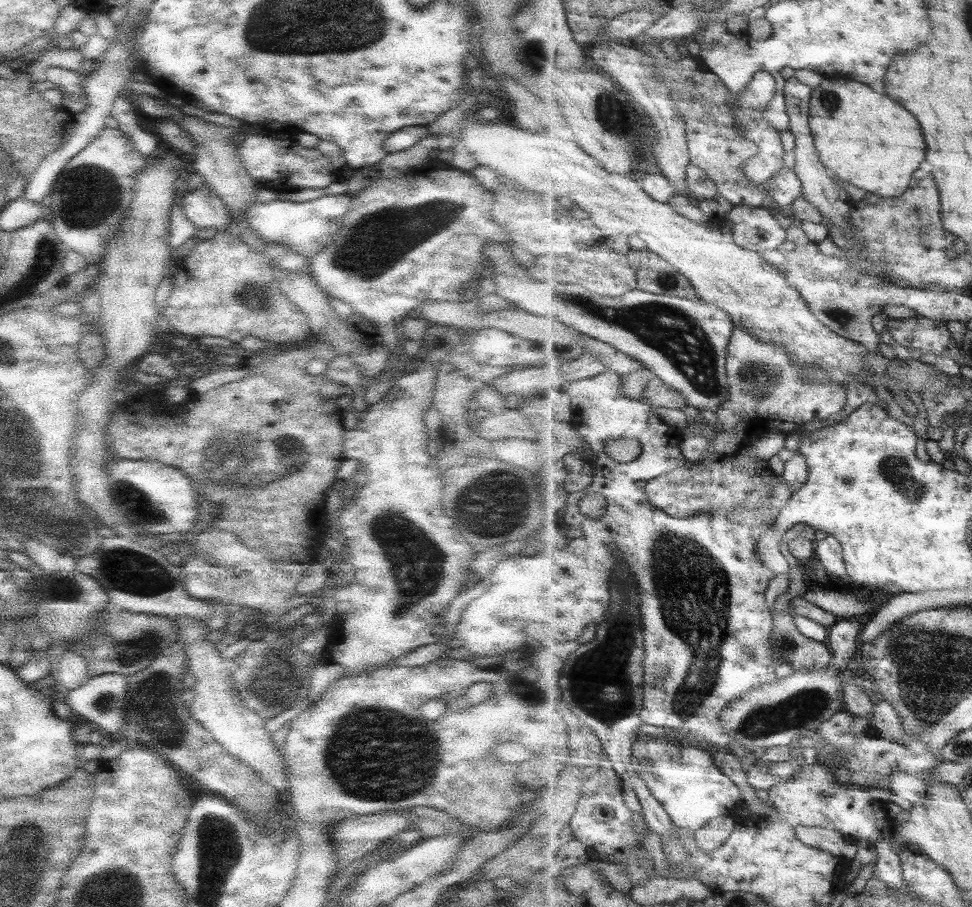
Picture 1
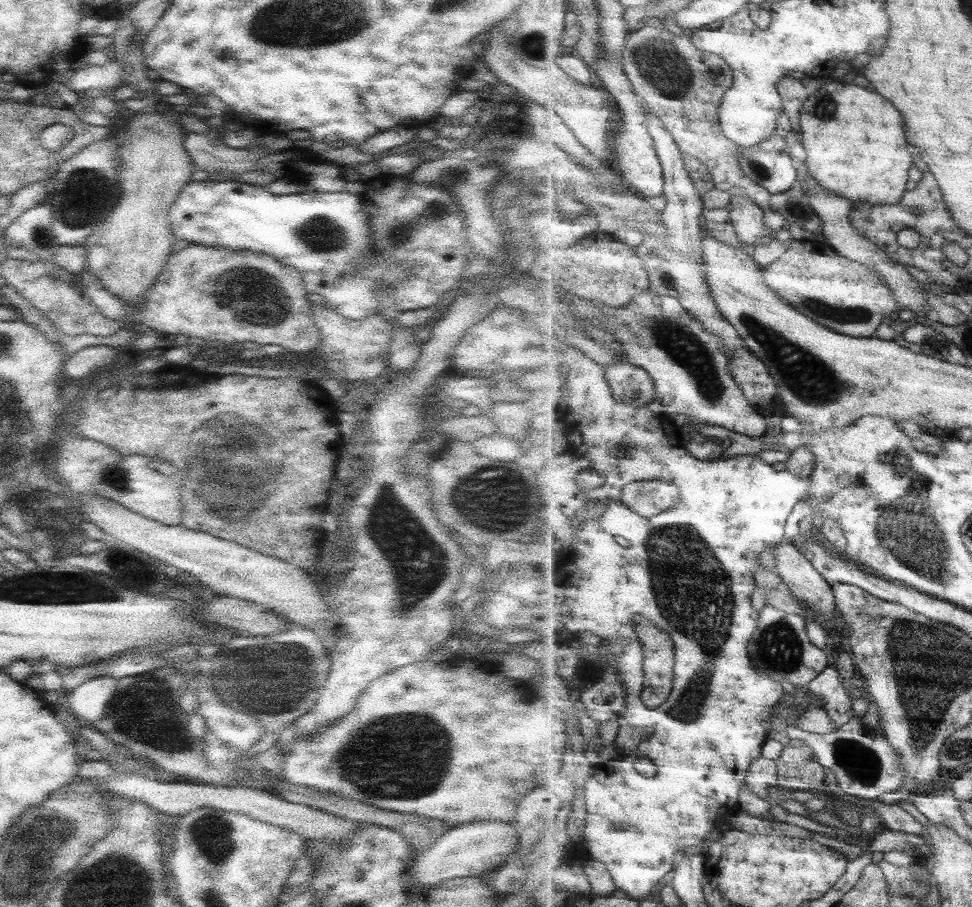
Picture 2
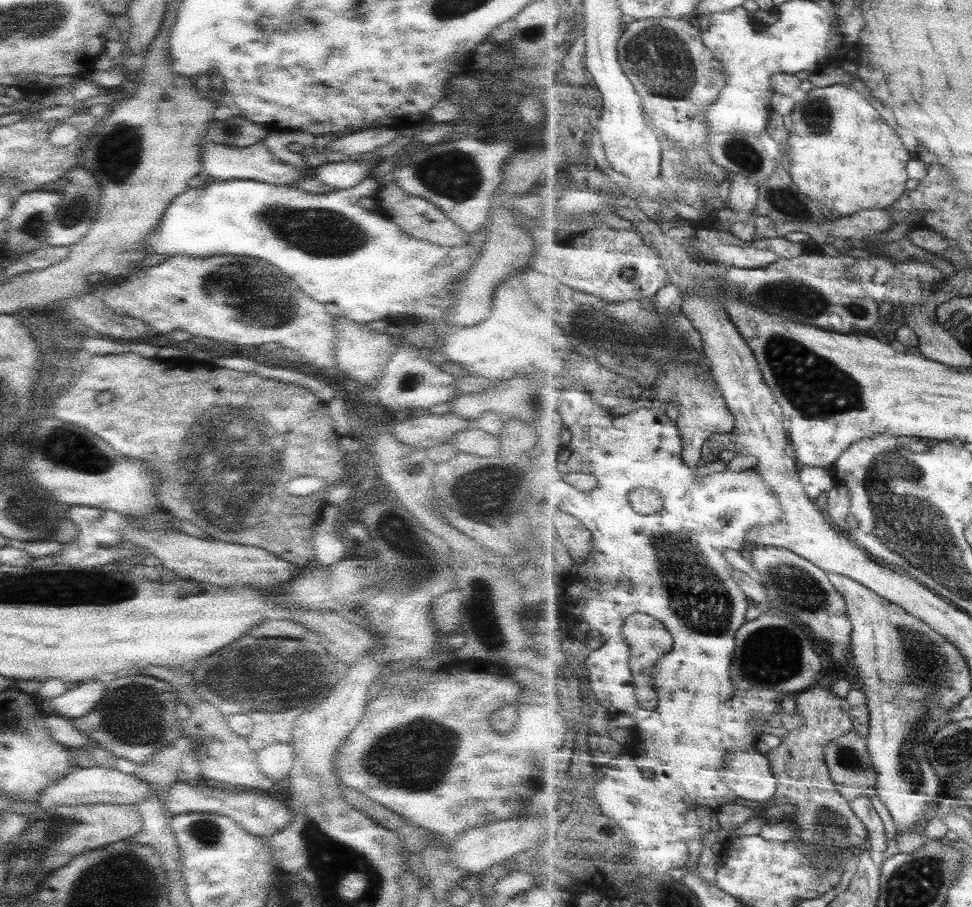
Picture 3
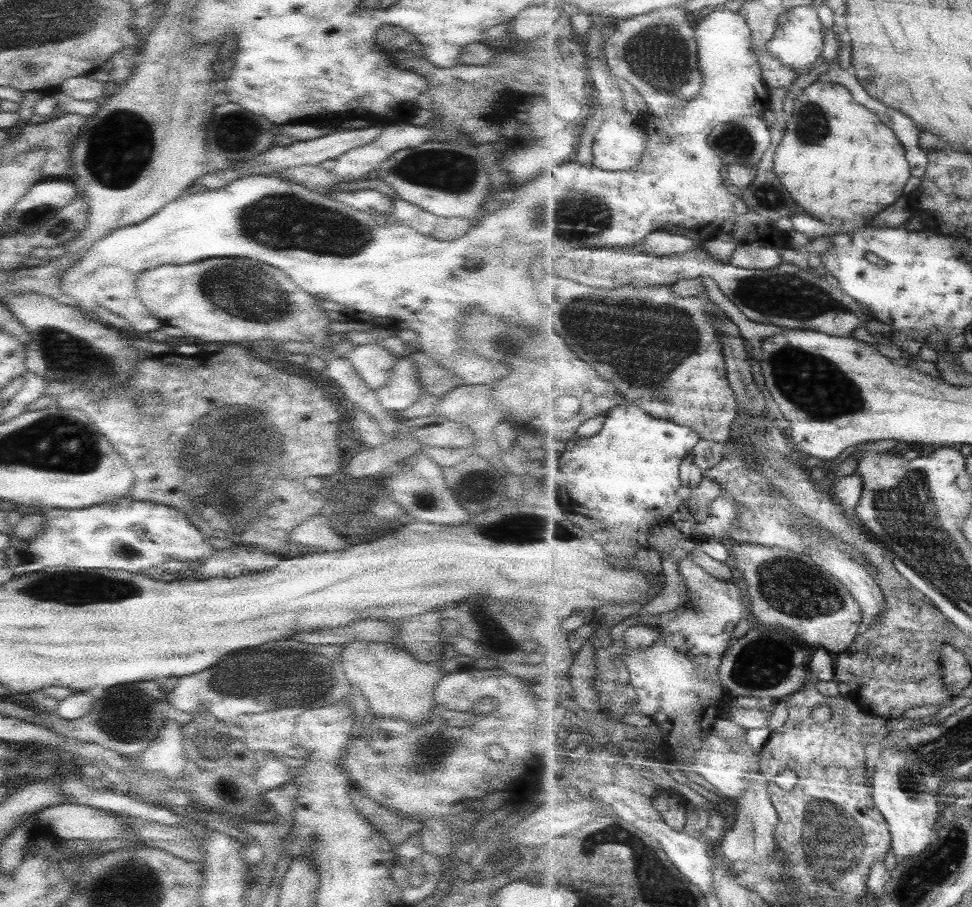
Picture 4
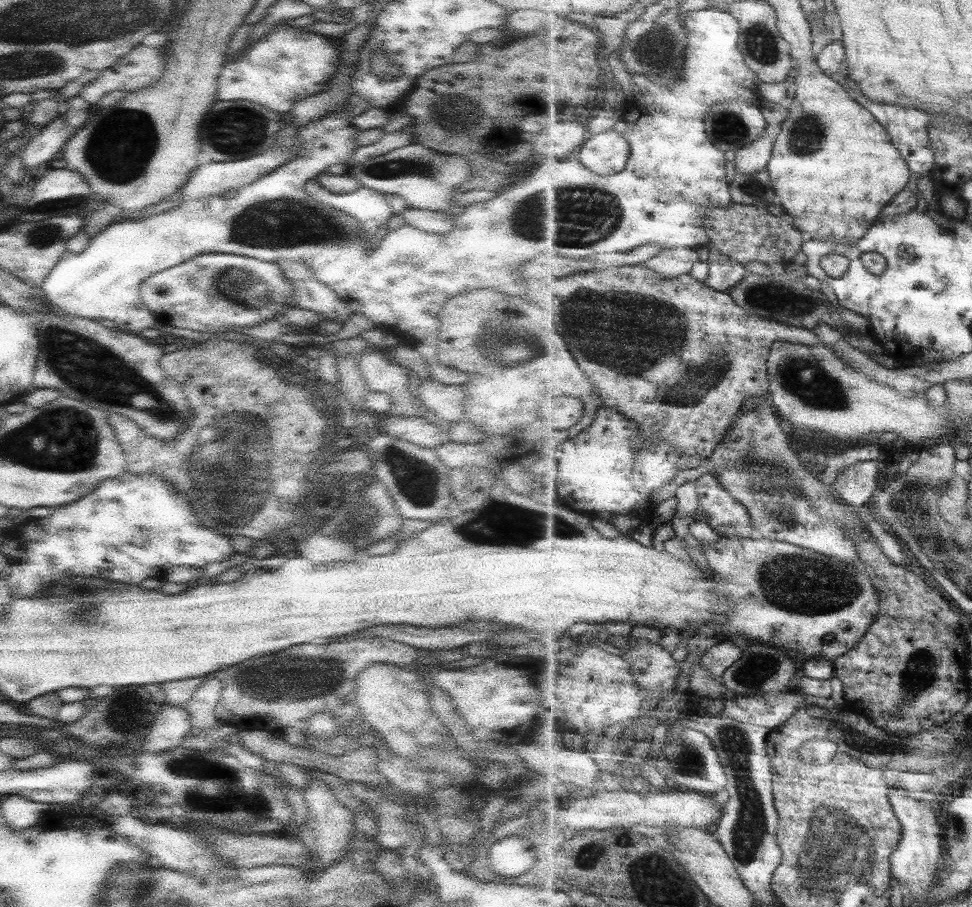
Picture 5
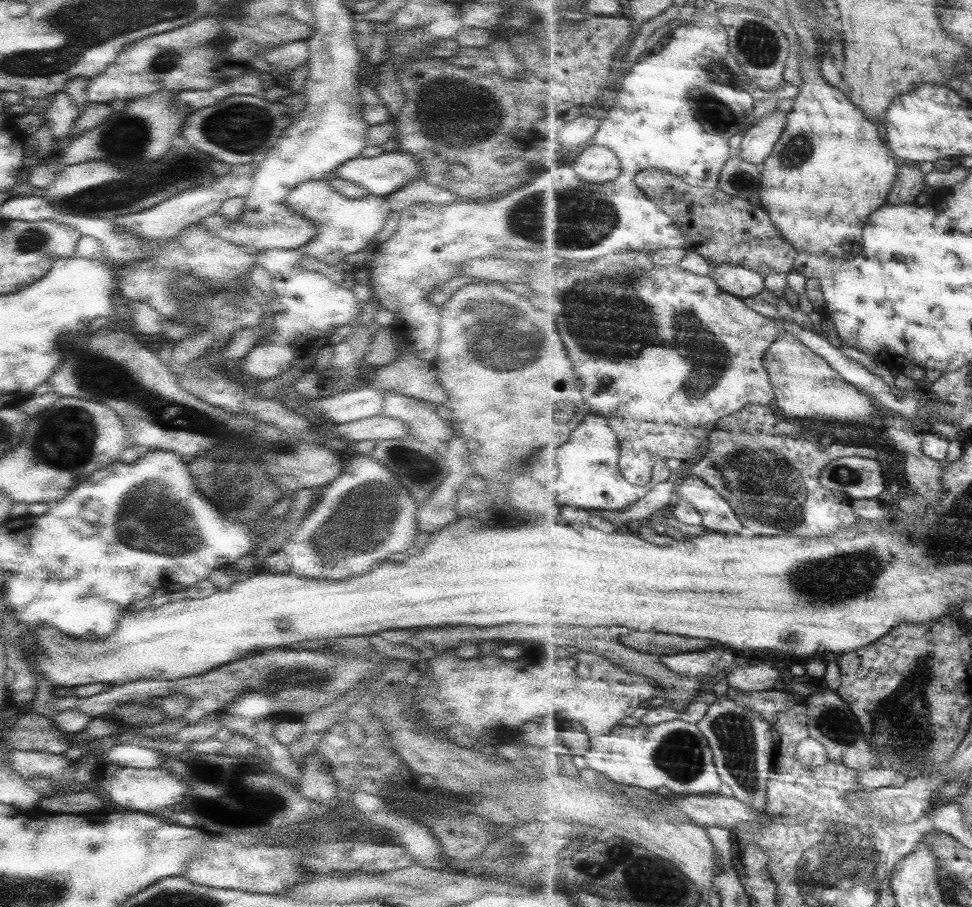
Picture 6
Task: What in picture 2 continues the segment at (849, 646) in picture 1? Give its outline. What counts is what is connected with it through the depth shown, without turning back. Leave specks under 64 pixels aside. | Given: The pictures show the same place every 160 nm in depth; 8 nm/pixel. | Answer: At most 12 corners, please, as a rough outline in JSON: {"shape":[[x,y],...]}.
{"shape":[[837,665],[806,688],[837,729],[853,720],[852,696]]}

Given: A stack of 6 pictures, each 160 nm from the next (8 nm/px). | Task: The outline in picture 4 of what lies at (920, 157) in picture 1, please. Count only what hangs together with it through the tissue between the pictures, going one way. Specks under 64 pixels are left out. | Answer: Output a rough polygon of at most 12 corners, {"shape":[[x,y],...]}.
{"shape":[[842,84],[794,96],[775,172],[855,233],[904,196],[905,148]]}

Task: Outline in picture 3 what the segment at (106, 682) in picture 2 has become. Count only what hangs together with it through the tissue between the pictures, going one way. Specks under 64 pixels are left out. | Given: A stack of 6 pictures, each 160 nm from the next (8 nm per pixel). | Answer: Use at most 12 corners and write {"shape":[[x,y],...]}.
{"shape":[[103,678],[78,684],[47,709],[76,719],[93,710],[105,692]]}

